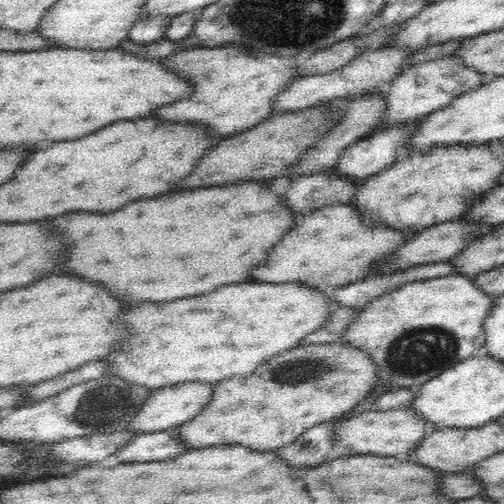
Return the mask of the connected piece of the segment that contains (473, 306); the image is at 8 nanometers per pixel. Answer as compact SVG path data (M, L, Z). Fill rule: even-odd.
M456 274L422 282L408 282L362 307L344 330L344 336L340 336L340 341L350 343L352 347L360 346L372 356L380 370L377 376L380 382L377 386L386 390L389 388L390 391L414 391L442 372L453 368L454 364L484 354L484 320L492 310L495 298L496 296L486 295L474 283L474 277L466 275Z

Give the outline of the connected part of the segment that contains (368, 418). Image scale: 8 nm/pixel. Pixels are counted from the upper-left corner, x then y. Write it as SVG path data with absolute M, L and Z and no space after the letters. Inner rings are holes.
M392 409L387 411L370 410L360 412L348 419L342 419L335 427L335 436L352 454L382 455L396 457L399 461L408 460L408 454L420 446L420 442L434 432L436 428L412 409Z

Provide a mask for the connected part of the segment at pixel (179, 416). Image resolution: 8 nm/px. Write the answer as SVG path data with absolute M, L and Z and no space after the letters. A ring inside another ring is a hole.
M188 382L152 392L151 396L148 396L148 399L144 402L144 405L138 408L137 413L132 416L128 430L142 434L180 427L188 420L192 420L192 417L200 414L208 406L215 392L214 386L215 384Z

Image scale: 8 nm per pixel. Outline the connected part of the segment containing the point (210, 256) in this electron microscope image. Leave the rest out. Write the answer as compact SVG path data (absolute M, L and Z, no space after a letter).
M242 182L224 188L202 188L168 194L156 200L132 202L106 216L92 212L66 214L52 218L52 224L64 232L70 246L70 256L60 272L104 284L118 298L128 302L168 302L180 296L212 292L224 284L246 283L252 268L260 266L268 258L270 250L280 242L280 238L296 228L302 218L304 215L290 212L272 188L260 186L258 182Z

